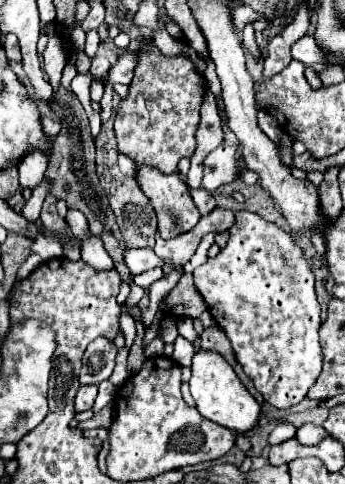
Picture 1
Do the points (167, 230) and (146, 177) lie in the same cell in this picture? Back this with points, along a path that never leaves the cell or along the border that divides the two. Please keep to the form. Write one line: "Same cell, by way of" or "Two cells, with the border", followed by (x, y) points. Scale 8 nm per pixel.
Same cell, by way of (165, 204)

